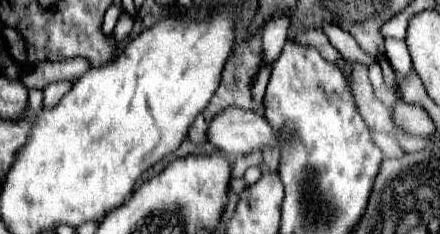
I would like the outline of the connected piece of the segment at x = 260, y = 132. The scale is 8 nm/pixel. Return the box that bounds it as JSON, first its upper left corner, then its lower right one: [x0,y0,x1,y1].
[207,107,279,155]

